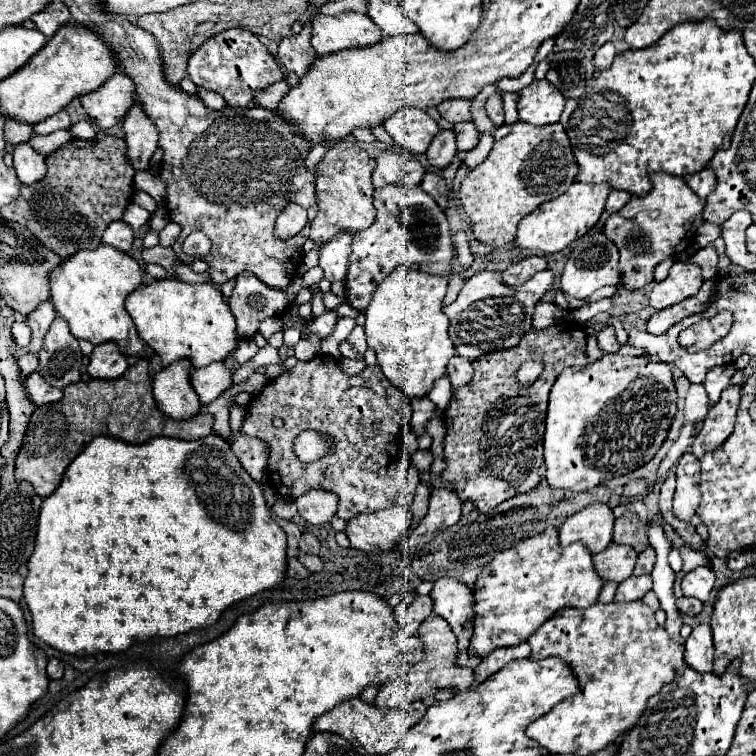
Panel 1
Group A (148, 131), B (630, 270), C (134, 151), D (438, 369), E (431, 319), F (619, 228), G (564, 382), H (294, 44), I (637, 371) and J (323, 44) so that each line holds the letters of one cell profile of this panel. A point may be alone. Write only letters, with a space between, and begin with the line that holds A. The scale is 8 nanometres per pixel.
A C
B F
D E
G I
H
J

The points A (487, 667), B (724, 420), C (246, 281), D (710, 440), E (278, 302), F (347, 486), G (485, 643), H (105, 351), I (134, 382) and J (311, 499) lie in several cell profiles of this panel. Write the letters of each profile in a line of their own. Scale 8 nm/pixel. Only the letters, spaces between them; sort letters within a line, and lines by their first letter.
A
B D
C E
F
G
H
I
J

